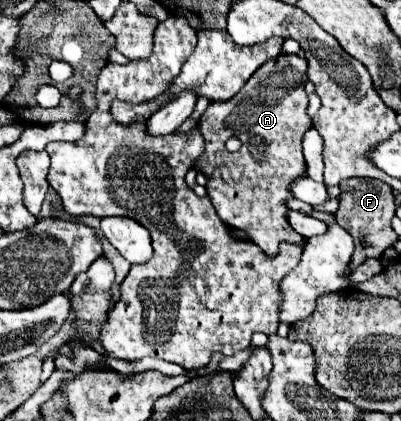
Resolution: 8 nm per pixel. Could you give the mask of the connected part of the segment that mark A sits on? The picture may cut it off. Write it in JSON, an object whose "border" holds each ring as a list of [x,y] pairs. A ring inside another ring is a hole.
{"border":[[[283,54],[257,68],[237,96],[211,102],[201,114],[199,128],[205,138],[205,152],[195,168],[209,176],[207,194],[221,220],[245,232],[267,256],[275,256],[281,242],[301,244],[301,248],[307,242],[287,220],[287,200],[293,198],[289,184],[307,170],[301,144],[305,132],[313,126],[307,116],[305,82],[307,60],[297,54]],[[231,136],[241,140],[237,152],[225,148],[225,140]]]}

